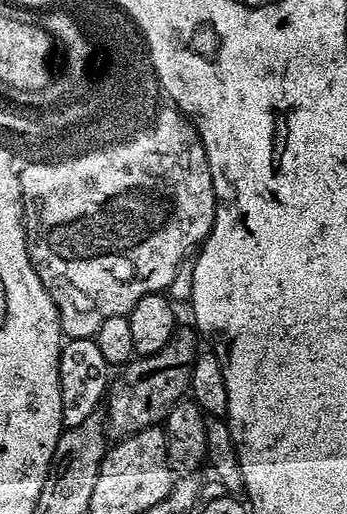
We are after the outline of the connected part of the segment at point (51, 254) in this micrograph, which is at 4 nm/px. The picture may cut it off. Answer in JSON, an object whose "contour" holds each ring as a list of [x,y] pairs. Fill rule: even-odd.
{"contour":[[[161,108],[154,120],[145,128],[137,130],[134,140],[128,145],[117,145],[115,149],[105,149],[92,153],[83,161],[71,161],[67,166],[46,166],[42,159],[35,159],[25,169],[19,170],[20,198],[24,204],[24,234],[28,240],[28,257],[32,260],[38,279],[54,299],[56,310],[60,313],[60,327],[65,338],[95,338],[98,327],[111,317],[123,317],[148,293],[164,291],[169,288],[178,265],[190,251],[204,244],[212,224],[216,221],[216,192],[212,186],[212,176],[208,166],[208,156],[195,125],[177,108]]]}

